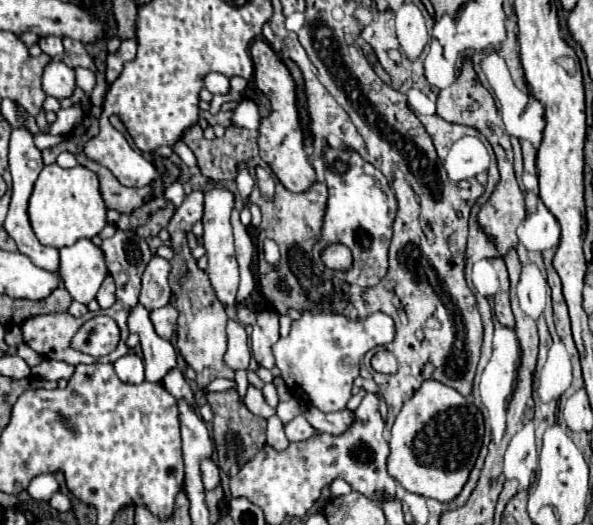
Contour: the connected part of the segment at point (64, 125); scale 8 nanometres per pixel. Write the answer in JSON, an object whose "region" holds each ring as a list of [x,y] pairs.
{"region":[[[73,105],[69,109],[63,109],[57,113],[57,121],[49,125],[49,133],[51,135],[65,135],[65,133],[71,133],[83,119],[83,111],[81,111],[81,105]]]}

